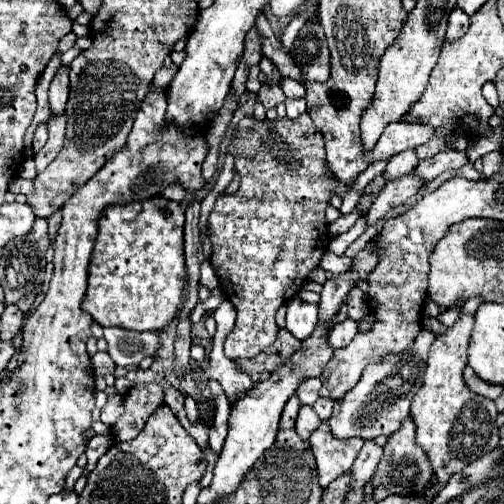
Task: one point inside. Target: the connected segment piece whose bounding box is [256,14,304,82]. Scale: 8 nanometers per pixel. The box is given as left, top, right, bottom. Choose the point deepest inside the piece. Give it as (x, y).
(273, 50)

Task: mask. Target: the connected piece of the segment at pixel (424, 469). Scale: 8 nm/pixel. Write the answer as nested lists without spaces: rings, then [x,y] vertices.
[[[408,416],[402,426],[388,436],[388,442],[384,446],[384,454],[376,466],[376,472],[372,476],[372,498],[374,502],[384,500],[390,494],[414,494],[414,492],[422,492],[428,486],[428,480],[432,480],[432,468],[430,468],[430,460],[426,456],[426,452],[416,444],[416,426],[414,420]]]

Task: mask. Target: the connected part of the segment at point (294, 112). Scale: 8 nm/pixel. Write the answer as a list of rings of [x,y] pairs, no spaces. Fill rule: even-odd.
[[[296,98],[296,100],[286,100],[286,112],[288,112],[288,118],[296,118],[300,116],[302,112],[306,112],[306,100],[304,98]]]

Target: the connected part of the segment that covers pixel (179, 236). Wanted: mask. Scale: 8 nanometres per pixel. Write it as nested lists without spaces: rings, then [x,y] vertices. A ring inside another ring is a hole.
[[[158,196],[102,210],[98,238],[88,264],[88,290],[82,302],[82,310],[90,314],[92,320],[100,326],[120,326],[136,332],[162,330],[178,312],[184,284],[184,210],[178,202]]]

